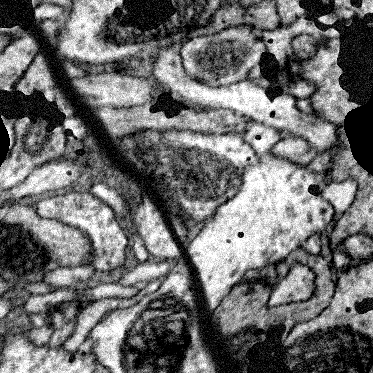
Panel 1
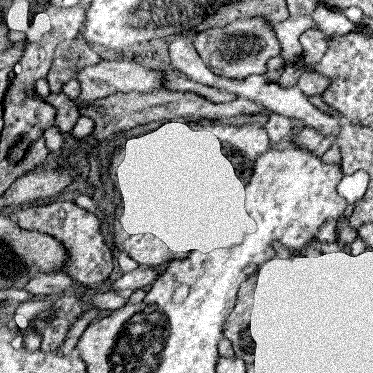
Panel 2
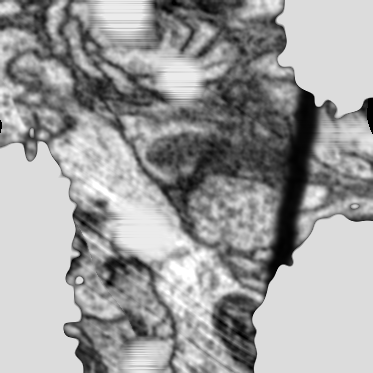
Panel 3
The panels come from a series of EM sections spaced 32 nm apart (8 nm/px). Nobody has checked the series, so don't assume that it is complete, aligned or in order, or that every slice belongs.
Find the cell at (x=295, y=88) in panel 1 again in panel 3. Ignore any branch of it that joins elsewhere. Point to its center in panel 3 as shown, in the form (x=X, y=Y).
(x=90, y=170)

